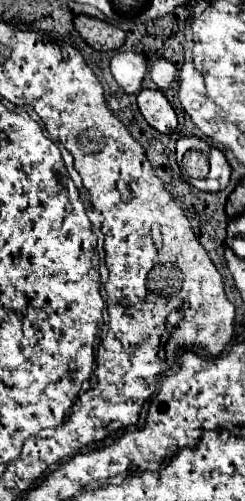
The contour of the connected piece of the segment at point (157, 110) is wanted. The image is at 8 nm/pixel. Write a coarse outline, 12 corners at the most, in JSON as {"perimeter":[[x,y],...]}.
{"perimeter":[[141,90],[137,106],[161,134],[177,128],[177,116],[161,90]]}

